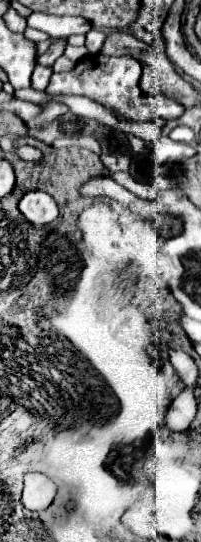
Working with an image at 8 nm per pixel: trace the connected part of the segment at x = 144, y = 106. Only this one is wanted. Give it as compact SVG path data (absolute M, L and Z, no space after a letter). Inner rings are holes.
M87 55L73 67L73 71L67 73L53 73L47 93L73 93L83 95L95 101L105 103L111 109L121 111L121 115L143 121L143 119L174 120L183 115L185 108L181 103L171 100L165 95L149 95L139 87L141 77L141 65L133 57L103 57L103 55ZM157 111L157 113L155 113Z

